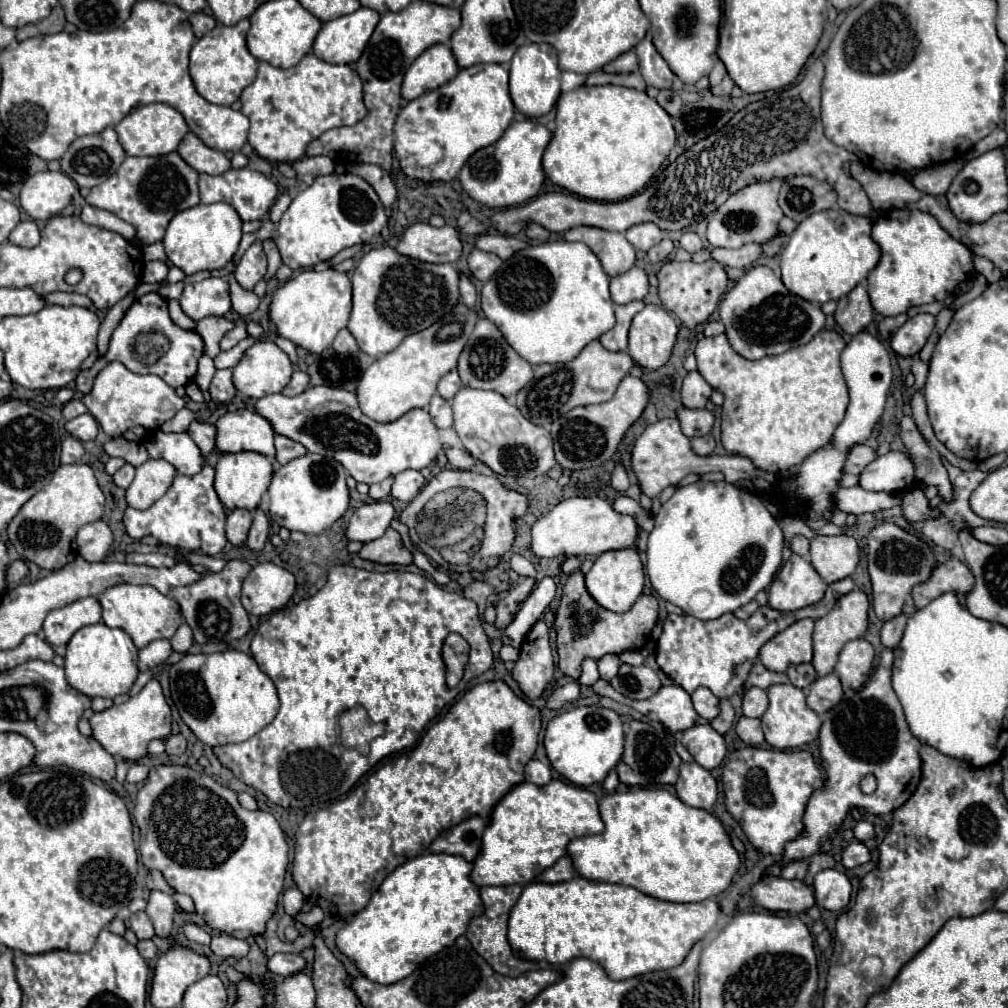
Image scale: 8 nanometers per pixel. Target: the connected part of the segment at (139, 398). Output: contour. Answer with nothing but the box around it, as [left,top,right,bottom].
[82,362,184,438]

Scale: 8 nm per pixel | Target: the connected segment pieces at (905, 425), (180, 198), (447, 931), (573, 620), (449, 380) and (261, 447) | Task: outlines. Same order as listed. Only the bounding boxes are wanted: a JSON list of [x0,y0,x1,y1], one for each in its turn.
[[900,416,954,502],[86,152,200,244],[336,852,482,984],[556,570,660,680],[438,370,462,400],[216,410,274,458]]

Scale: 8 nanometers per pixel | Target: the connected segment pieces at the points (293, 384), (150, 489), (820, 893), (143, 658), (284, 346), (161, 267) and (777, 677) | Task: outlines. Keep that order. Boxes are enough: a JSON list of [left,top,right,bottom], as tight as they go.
[[282,370,310,396],[126,460,176,510],[814,870,852,912],[138,640,174,672],[275,336,298,365],[142,260,168,284],[744,662,788,690]]

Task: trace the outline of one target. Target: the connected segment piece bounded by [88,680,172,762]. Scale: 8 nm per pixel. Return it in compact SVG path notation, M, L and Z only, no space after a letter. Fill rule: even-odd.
M150 680L136 696L132 696L124 704L118 704L118 706L114 704L112 708L104 712L96 712L88 722L92 726L92 738L100 742L100 746L106 752L110 752L118 760L136 762L148 754L146 748L150 740L154 738L164 740L170 734L172 716L170 716L170 706L164 700L158 680Z

